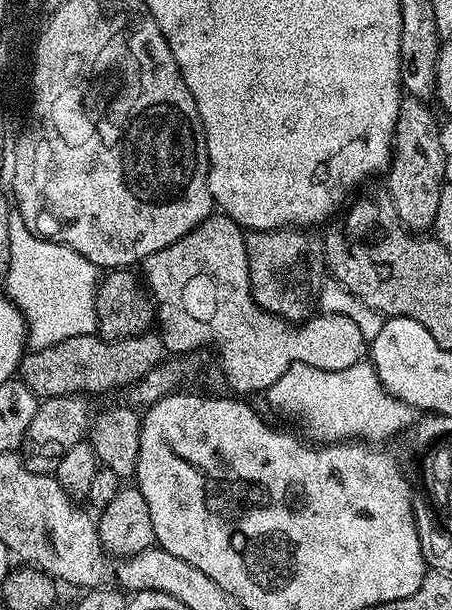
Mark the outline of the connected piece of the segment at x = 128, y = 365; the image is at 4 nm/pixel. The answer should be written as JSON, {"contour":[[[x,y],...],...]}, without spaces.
{"contour":[[[149,332],[113,342],[90,333],[70,336],[70,340],[62,340],[62,344],[25,353],[18,374],[40,400],[68,394],[95,396],[135,385],[165,358],[164,342],[159,333]]]}

